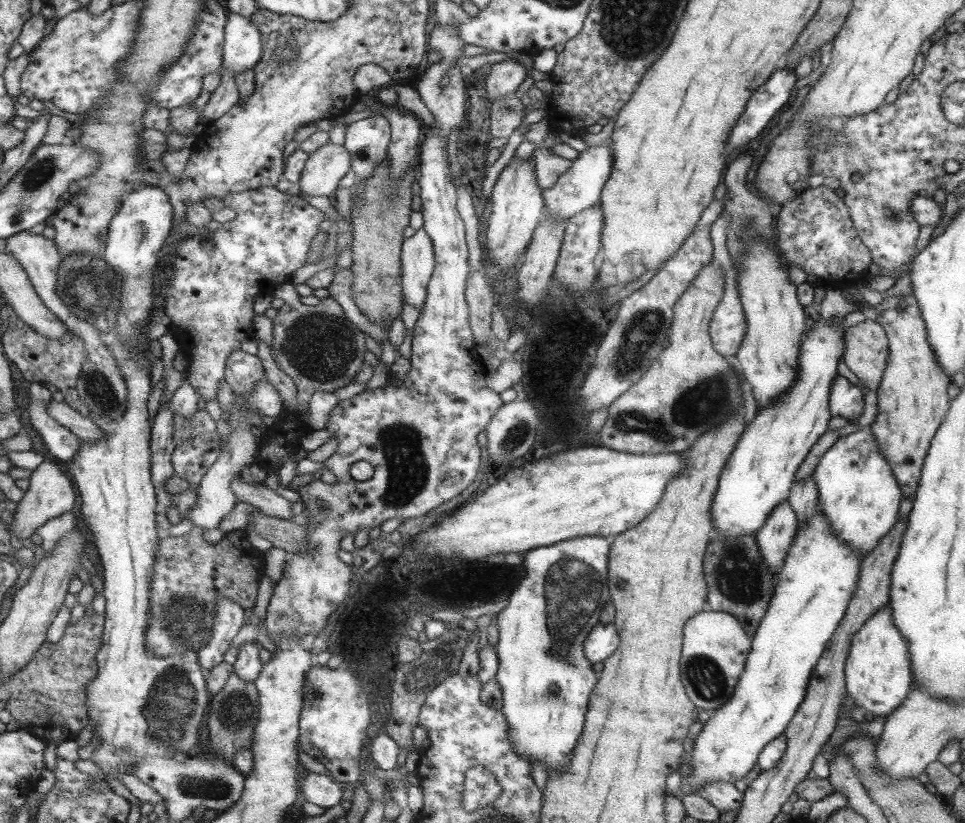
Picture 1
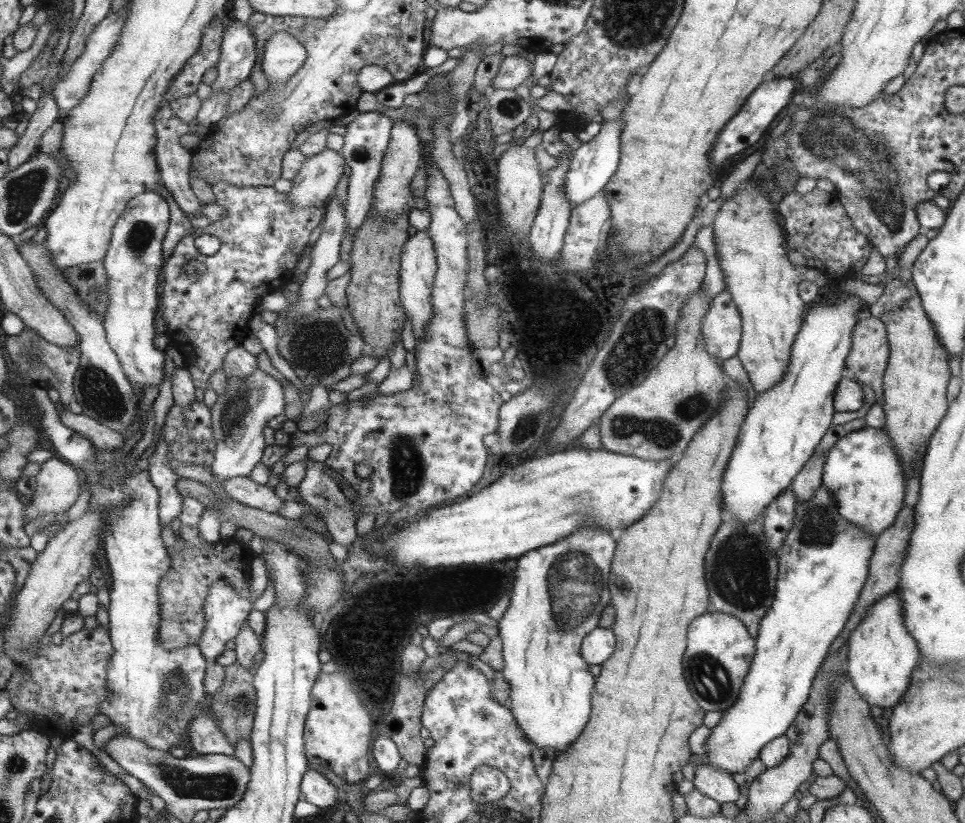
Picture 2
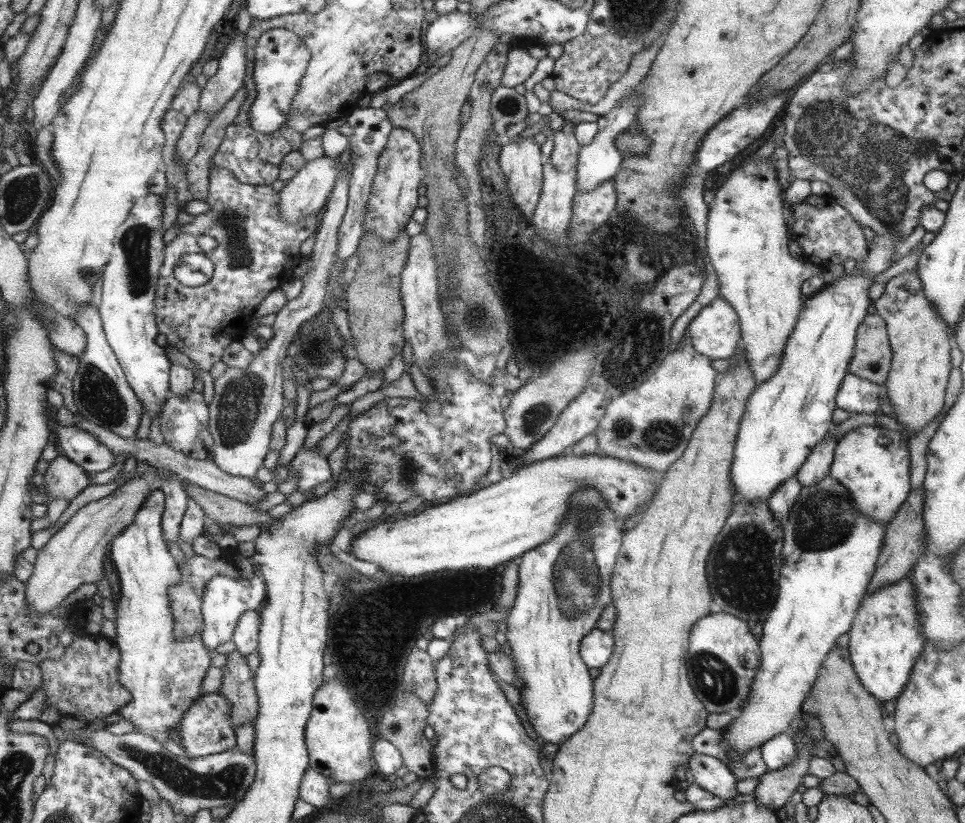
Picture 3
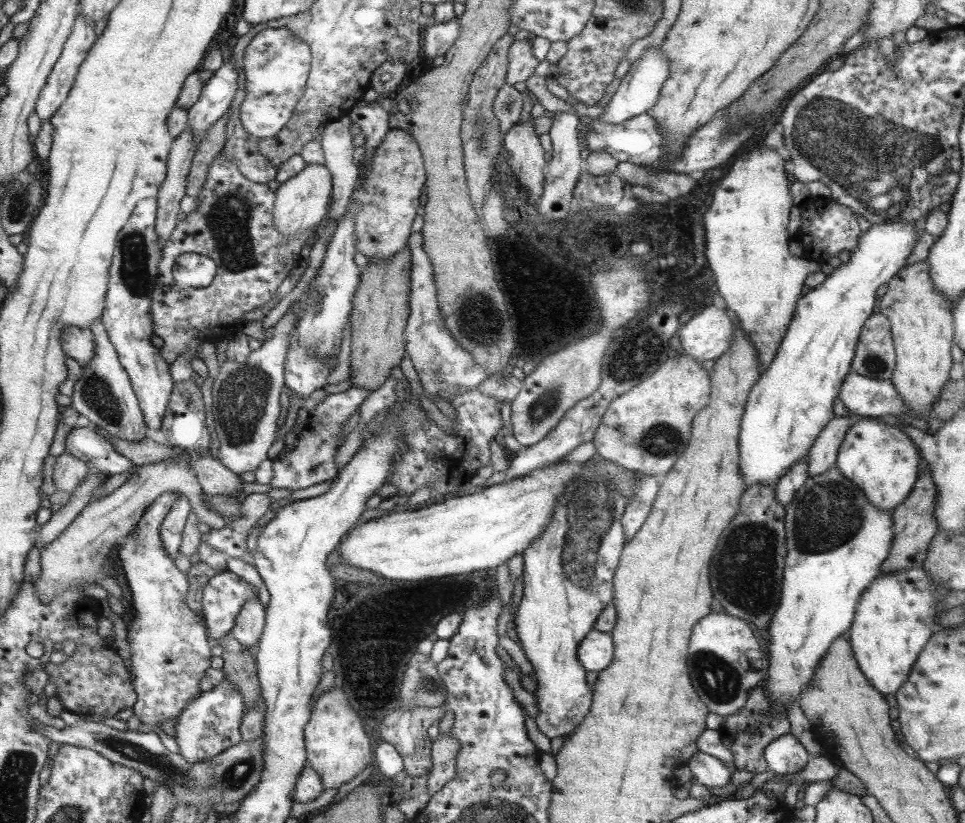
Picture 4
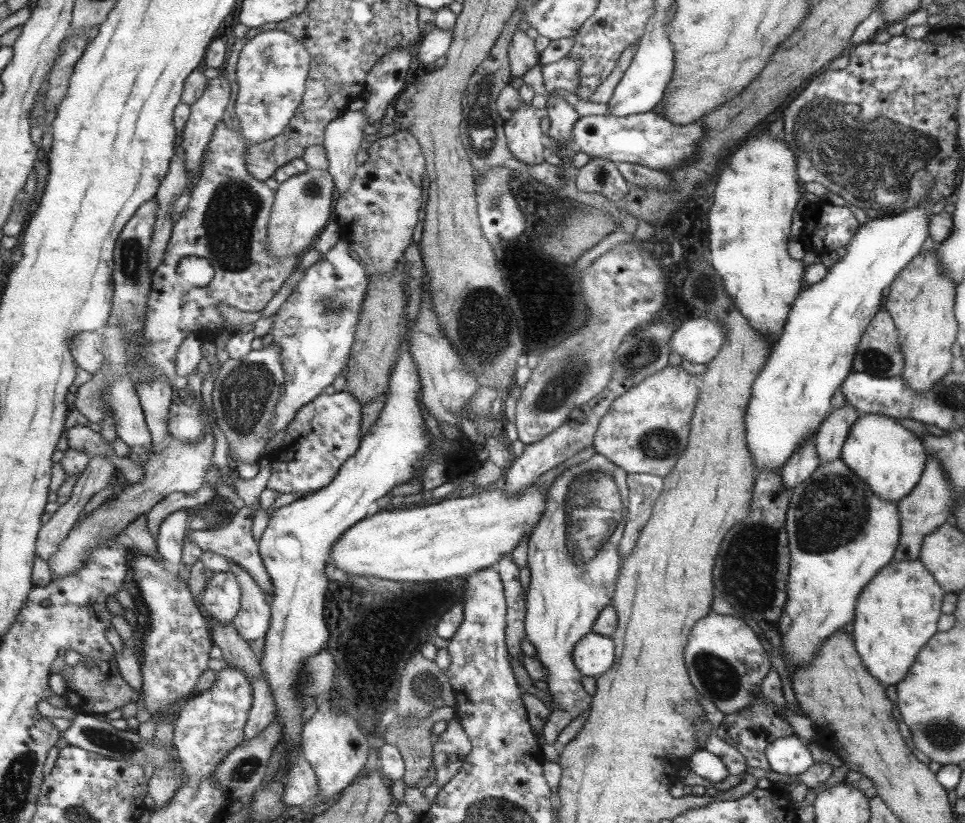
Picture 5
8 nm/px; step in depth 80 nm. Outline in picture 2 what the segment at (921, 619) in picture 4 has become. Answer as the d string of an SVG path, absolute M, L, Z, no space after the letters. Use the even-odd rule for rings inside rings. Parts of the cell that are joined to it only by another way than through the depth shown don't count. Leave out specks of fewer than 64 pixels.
M896 591L889 593L868 609L846 643L846 672L851 683L865 702L882 710L896 707L900 703L904 693L908 691L912 671L920 658L915 641L905 626L903 612L904 602L901 601L900 594Z

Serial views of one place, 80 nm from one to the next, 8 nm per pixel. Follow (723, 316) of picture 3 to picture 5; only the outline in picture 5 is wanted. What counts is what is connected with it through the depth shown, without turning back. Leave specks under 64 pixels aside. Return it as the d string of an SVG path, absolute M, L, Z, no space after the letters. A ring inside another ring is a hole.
M700 315L676 327L669 339L671 351L691 364L708 364L726 339L722 324L713 315Z

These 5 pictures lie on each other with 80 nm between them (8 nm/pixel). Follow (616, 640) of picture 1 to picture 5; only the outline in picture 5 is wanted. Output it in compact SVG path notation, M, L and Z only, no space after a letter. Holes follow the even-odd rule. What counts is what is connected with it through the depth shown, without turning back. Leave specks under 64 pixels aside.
M593 632L578 642L572 651L572 660L581 674L594 678L608 671L615 658L615 642L610 637Z

